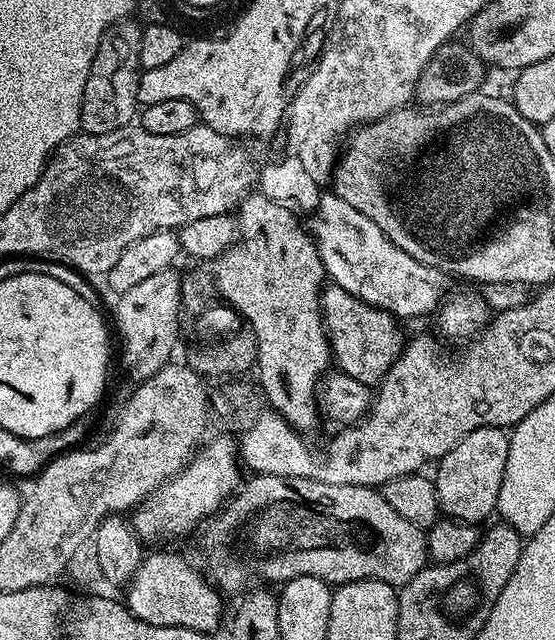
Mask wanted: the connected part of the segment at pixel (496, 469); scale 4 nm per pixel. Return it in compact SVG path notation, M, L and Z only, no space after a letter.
M501 426L476 428L456 444L437 463L438 475L432 481L438 493L438 508L456 522L481 523L481 518L495 513L498 493L508 458L509 433Z

